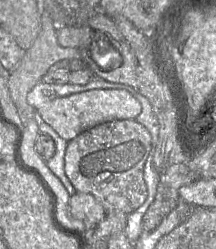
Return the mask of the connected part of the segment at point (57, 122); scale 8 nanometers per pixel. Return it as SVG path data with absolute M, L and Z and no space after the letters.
M95 89L56 98L36 109L38 119L50 125L64 140L70 141L80 133L99 124L124 119L136 119L142 112L140 102L124 89Z

